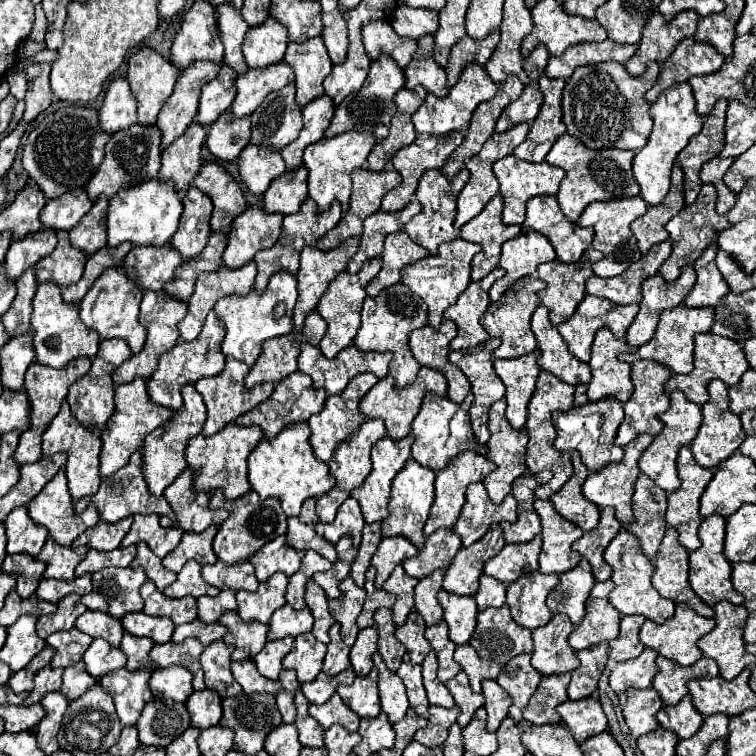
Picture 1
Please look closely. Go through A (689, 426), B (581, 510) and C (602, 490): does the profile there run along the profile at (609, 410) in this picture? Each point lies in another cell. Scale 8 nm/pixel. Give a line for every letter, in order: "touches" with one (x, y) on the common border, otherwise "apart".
A: apart
B: touches (581, 459)
C: touches (610, 462)

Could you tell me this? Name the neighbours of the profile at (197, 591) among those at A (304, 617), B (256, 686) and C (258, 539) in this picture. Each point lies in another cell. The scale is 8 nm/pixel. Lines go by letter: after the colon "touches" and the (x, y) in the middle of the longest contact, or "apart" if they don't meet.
A: apart
B: apart
C: apart

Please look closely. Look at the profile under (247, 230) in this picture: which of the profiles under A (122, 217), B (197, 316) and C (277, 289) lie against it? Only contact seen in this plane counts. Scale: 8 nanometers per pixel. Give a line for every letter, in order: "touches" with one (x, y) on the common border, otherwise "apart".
A: apart
B: touches (239, 267)
C: apart

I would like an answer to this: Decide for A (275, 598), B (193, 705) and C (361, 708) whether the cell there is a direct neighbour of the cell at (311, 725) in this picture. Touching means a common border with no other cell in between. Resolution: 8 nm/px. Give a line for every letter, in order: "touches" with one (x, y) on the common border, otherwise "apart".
A: apart
B: apart
C: apart

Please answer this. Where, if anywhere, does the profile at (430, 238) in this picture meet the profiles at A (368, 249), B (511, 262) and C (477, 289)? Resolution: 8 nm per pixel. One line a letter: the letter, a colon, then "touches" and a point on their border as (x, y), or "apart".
A: touches (416, 214)
B: apart
C: apart

